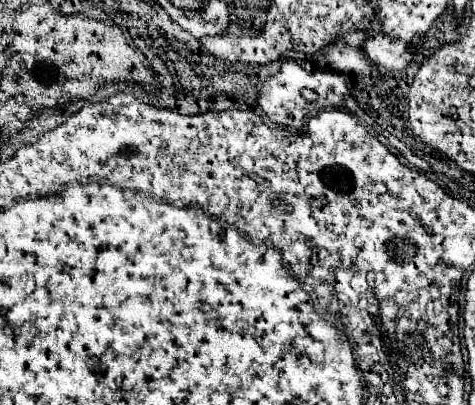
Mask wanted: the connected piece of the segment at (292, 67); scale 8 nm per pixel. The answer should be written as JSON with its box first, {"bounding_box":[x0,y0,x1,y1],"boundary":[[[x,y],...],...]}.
{"bounding_box":[256,59,354,131],"boundary":[[[284,59],[280,71],[262,83],[256,95],[256,101],[270,121],[292,131],[300,131],[304,127],[304,121],[322,109],[328,109],[332,105],[338,109],[354,105],[352,95],[346,87],[344,75],[324,73],[324,71],[306,71],[292,59]]]}

